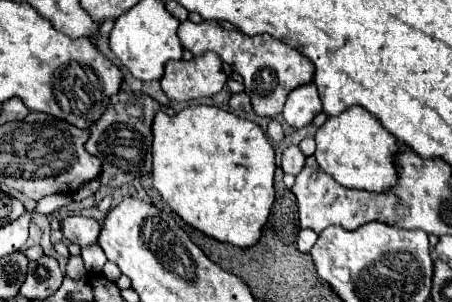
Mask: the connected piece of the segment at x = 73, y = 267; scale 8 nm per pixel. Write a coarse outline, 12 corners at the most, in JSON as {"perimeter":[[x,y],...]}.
{"perimeter":[[80,255],[69,258],[65,274],[87,280],[89,274]]}

